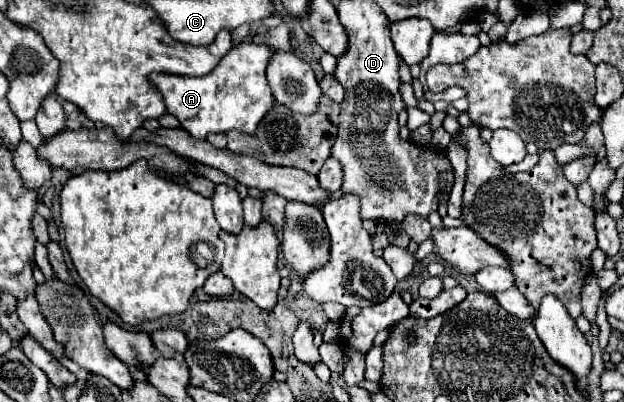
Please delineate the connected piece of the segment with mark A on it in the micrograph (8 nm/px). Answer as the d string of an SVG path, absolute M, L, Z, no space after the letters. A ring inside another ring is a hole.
M257 43L235 45L213 69L213 73L201 77L187 75L163 75L151 73L149 83L163 95L167 113L179 119L181 127L197 139L205 139L209 133L225 133L231 129L253 133L265 113L273 107L273 95L265 79L265 69L273 49Z

